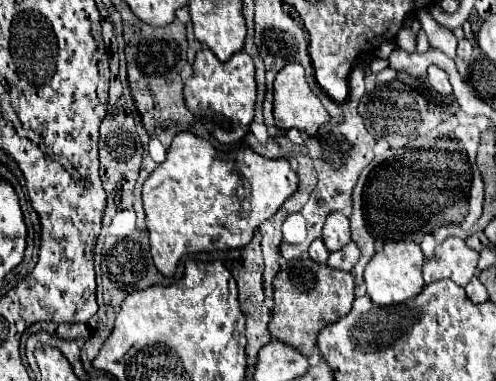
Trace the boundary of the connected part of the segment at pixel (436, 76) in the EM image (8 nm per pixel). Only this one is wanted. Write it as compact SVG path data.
M432 65L432 67L428 69L428 83L430 83L440 95L450 95L450 91L452 91L446 71L440 69L440 67L436 67L436 65Z

